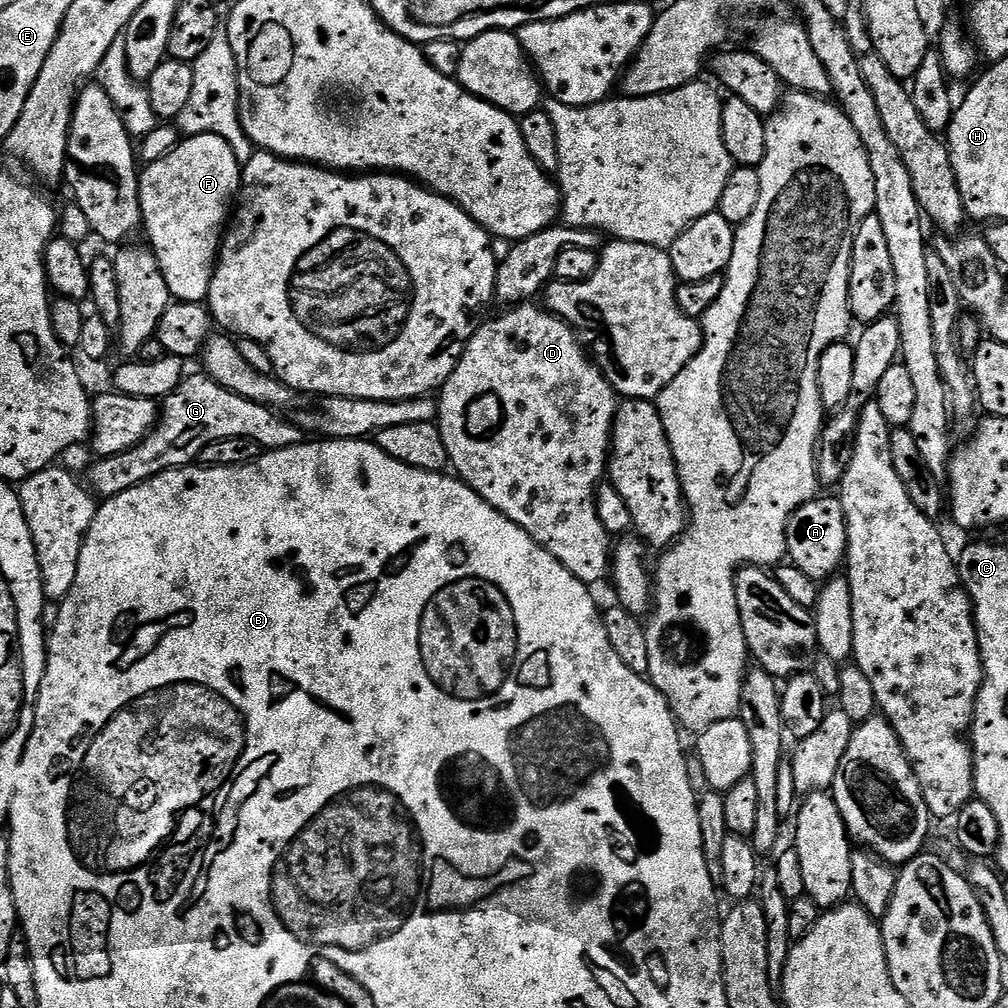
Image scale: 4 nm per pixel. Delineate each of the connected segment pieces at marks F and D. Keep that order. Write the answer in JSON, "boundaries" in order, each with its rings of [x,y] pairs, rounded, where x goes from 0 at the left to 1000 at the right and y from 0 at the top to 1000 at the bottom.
{"boundaries":[[[[200,133],[180,138],[165,157],[138,172],[141,226],[147,229],[146,241],[155,251],[165,284],[176,299],[197,302],[206,297],[210,269],[238,189],[239,170],[232,149],[223,139]]],[[[525,300],[505,305],[497,313],[484,317],[473,324],[472,329],[466,335],[454,363],[446,371],[446,375],[440,380],[435,389],[435,424],[438,431],[438,438],[442,438],[444,447],[444,459],[450,465],[451,471],[460,479],[465,480],[469,486],[490,506],[494,506],[506,518],[518,522],[530,538],[534,538],[546,551],[554,554],[569,573],[573,573],[579,579],[591,581],[594,575],[602,576],[609,555],[609,536],[593,512],[591,501],[592,484],[600,475],[603,467],[603,454],[607,442],[607,424],[611,418],[611,406],[613,404],[613,391],[607,386],[607,381],[596,369],[595,364],[587,356],[582,344],[577,340],[576,334],[570,325],[566,325],[556,313],[545,310],[543,305],[535,301]]]]}

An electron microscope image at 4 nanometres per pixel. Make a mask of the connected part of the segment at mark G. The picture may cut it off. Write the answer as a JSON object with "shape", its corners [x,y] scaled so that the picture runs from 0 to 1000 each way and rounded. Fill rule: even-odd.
{"shape":[[[195,371],[188,372],[177,382],[174,389],[164,393],[159,407],[159,416],[155,418],[154,425],[147,430],[146,435],[137,442],[125,446],[116,452],[104,452],[96,455],[95,461],[91,464],[91,480],[89,484],[96,493],[106,494],[116,492],[157,470],[161,470],[170,464],[185,464],[193,461],[197,457],[200,446],[208,442],[208,438],[220,438],[220,435],[248,435],[256,438],[259,445],[271,448],[287,444],[293,440],[301,440],[304,437],[304,430],[297,420],[281,417],[277,408],[260,403],[256,399],[248,399],[212,379],[207,373]]]}

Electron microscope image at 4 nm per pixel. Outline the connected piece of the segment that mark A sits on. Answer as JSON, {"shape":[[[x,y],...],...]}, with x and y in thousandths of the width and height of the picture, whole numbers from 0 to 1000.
{"shape":[[[828,491],[816,492],[788,506],[780,526],[781,555],[789,563],[796,565],[800,573],[811,577],[820,577],[828,572],[838,563],[841,554],[839,510]]]}

